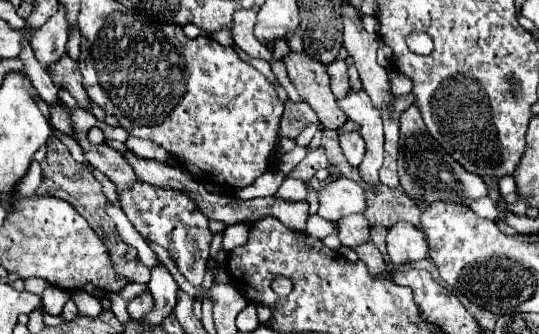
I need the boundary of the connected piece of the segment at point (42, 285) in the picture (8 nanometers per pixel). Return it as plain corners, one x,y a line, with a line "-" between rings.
27,278
25,280
25,290
29,290
29,292
33,292
33,294
43,294
43,290
47,288
49,284
43,280
43,278

